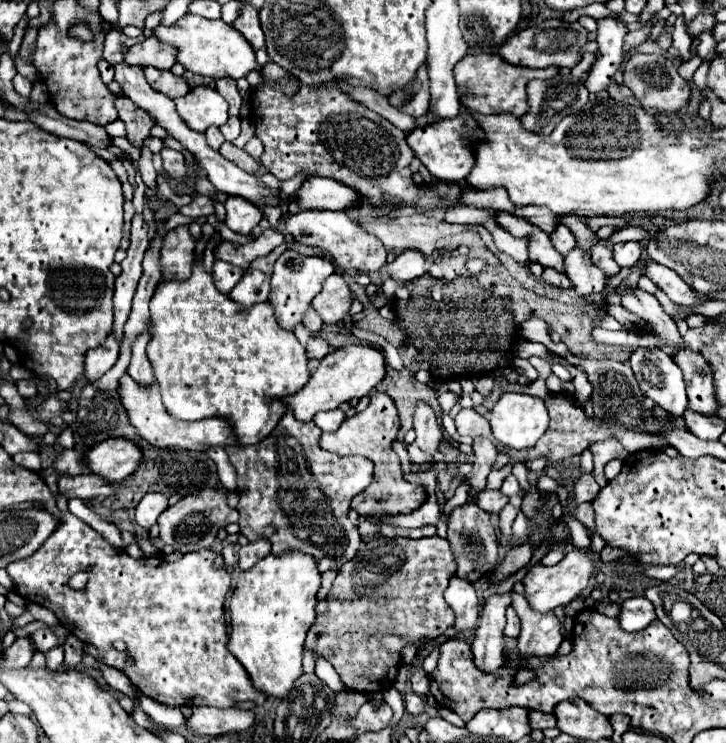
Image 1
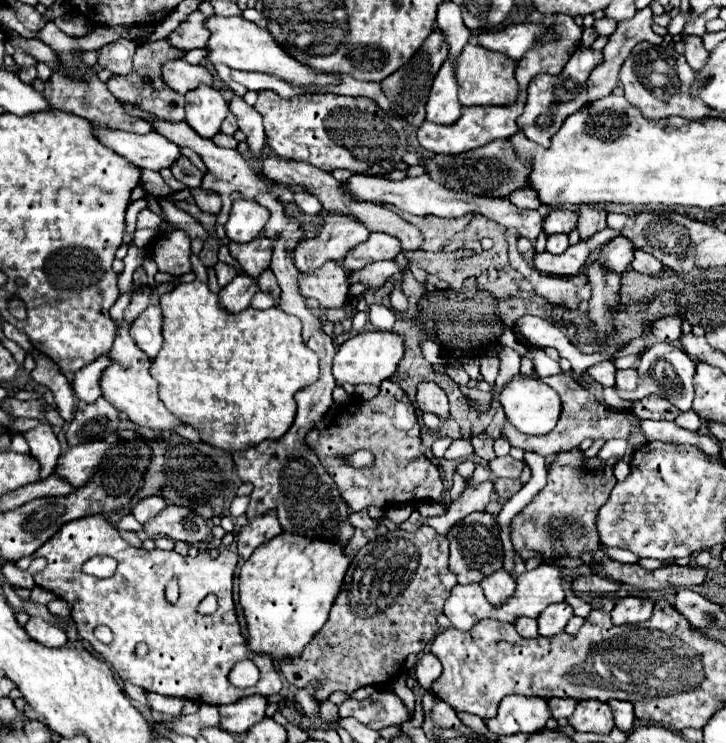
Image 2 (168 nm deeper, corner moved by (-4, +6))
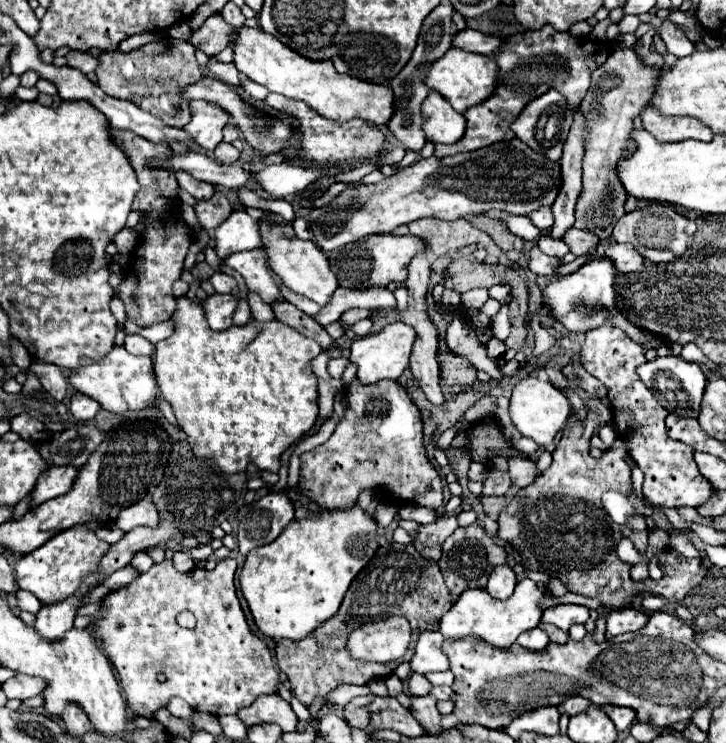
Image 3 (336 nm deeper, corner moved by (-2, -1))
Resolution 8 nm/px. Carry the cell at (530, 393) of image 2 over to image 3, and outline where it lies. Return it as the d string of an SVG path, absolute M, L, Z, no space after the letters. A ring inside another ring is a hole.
M529 375L515 385L509 403L509 413L513 425L523 437L533 439L539 447L547 447L569 419L569 401L549 381L539 381L535 375Z

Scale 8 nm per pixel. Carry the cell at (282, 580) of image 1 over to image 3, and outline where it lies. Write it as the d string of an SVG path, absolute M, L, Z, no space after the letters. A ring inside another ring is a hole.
M353 507L353 511L323 511L317 515L317 519L303 519L301 523L291 521L271 545L253 549L241 569L239 585L257 629L273 641L299 641L315 631L323 621L331 619L331 615L337 613L341 599L357 571L361 571L361 567L365 567L365 563L373 557L373 551L377 551L379 543L375 537L377 525L373 517L369 517L361 507Z

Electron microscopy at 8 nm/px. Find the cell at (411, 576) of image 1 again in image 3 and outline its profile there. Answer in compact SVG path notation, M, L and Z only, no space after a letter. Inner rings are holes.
M391 543L387 547L379 547L373 559L357 573L349 591L343 597L343 603L329 621L325 621L317 631L307 635L301 641L277 641L275 657L279 669L289 677L293 695L325 695L321 691L333 691L343 683L353 685L367 685L373 679L389 677L401 661L409 661L413 655L413 647L417 637L423 631L435 629L435 623L443 613L451 609L451 593L445 587L443 573L435 561L425 559L417 549L415 543ZM391 615L401 615L409 619L411 625L411 647L401 661L391 663L365 663L353 659L347 653L347 639L349 635L365 625L373 623Z

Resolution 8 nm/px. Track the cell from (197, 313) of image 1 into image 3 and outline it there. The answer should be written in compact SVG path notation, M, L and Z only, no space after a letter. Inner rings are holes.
M189 297L177 299L171 321L175 327L173 335L155 345L157 355L153 359L153 371L161 397L173 407L193 453L213 459L225 473L245 471L249 461L255 461L259 469L277 473L281 467L281 453L317 421L317 377L311 371L311 359L321 353L319 343L277 319L265 323L249 321L241 327L233 325L225 331L213 331L207 325L203 305Z

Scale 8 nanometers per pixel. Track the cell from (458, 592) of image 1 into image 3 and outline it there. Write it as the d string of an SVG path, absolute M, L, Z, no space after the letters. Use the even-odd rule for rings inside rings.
M521 579L515 585L515 591L509 599L499 601L499 599L489 599L485 589L469 589L459 595L459 599L453 603L453 607L441 617L439 631L443 637L457 639L457 637L481 637L493 647L509 647L511 643L517 641L517 637L523 631L529 631L539 625L541 621L541 601L545 599L543 589L531 581L531 579Z

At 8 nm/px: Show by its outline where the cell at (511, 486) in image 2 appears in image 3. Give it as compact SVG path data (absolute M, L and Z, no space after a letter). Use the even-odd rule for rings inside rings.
M511 457L509 473L511 473L511 481L515 487L527 487L535 479L535 463L525 457Z

